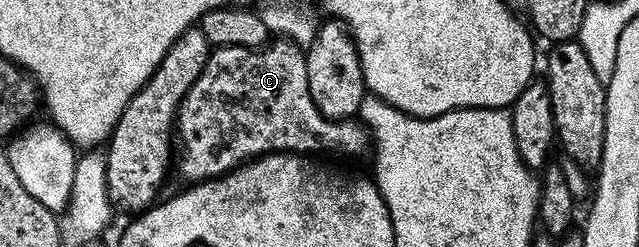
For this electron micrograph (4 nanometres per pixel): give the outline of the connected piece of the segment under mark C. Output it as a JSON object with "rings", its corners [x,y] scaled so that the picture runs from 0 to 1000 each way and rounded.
{"rings":[[[454,162],[419,166],[418,182],[391,202],[382,186],[340,186],[324,235],[315,308],[290,372],[274,466],[277,530],[277,688],[288,741],[321,737],[369,688],[394,640],[415,623],[491,628],[491,607],[526,607],[531,623],[568,623],[577,607],[574,514],[560,486],[521,494],[490,421],[484,389],[480,227]]]}

